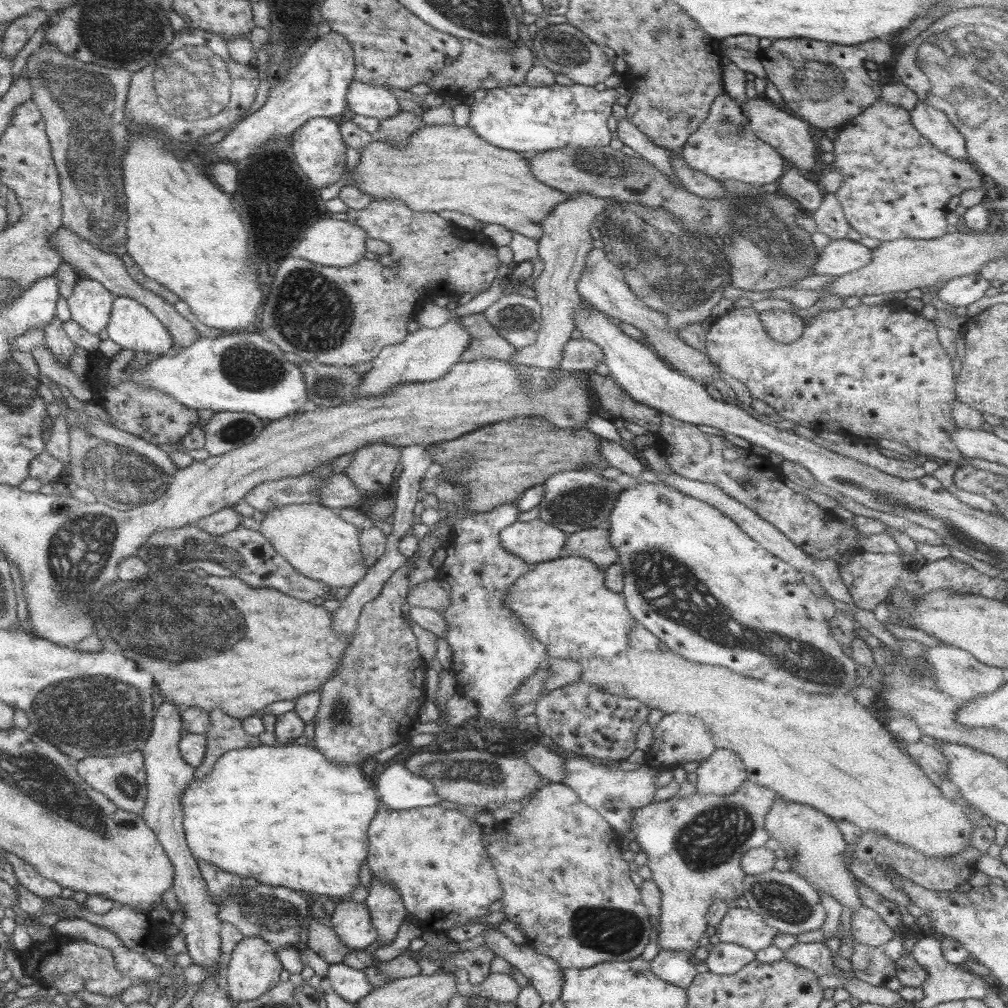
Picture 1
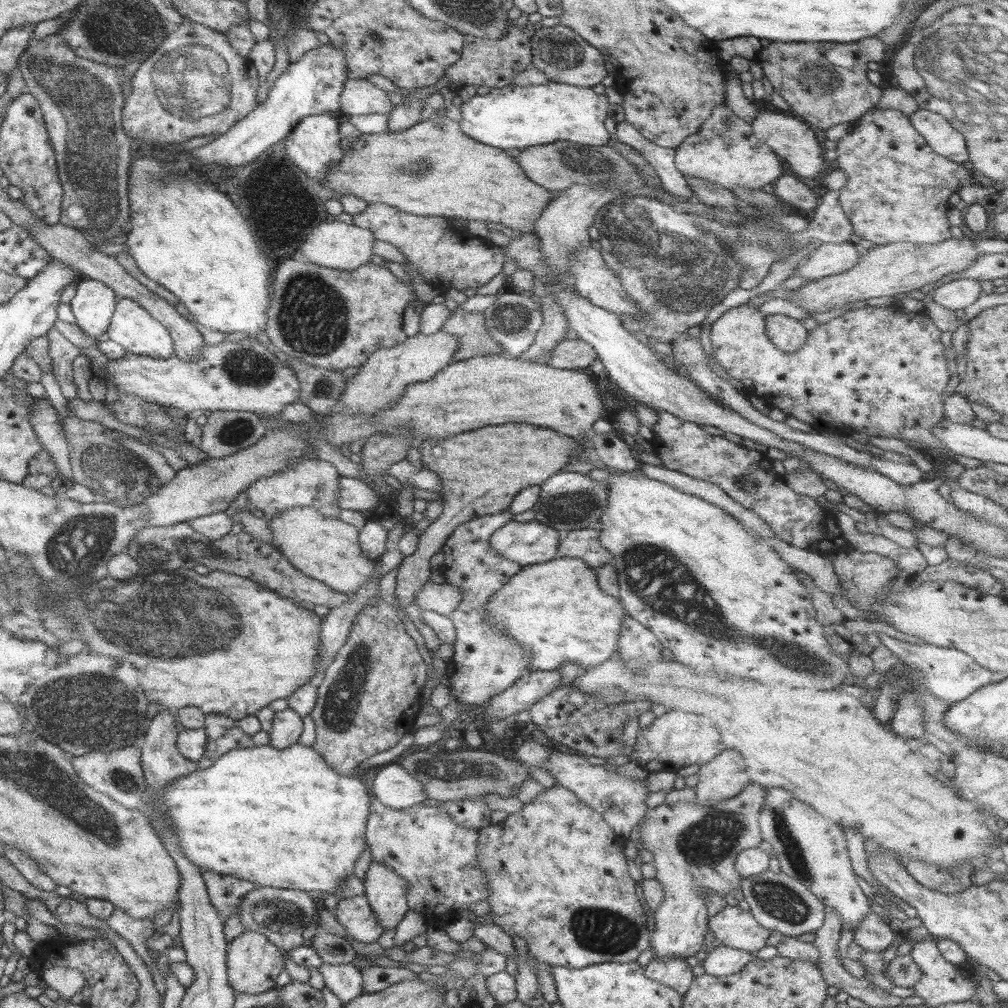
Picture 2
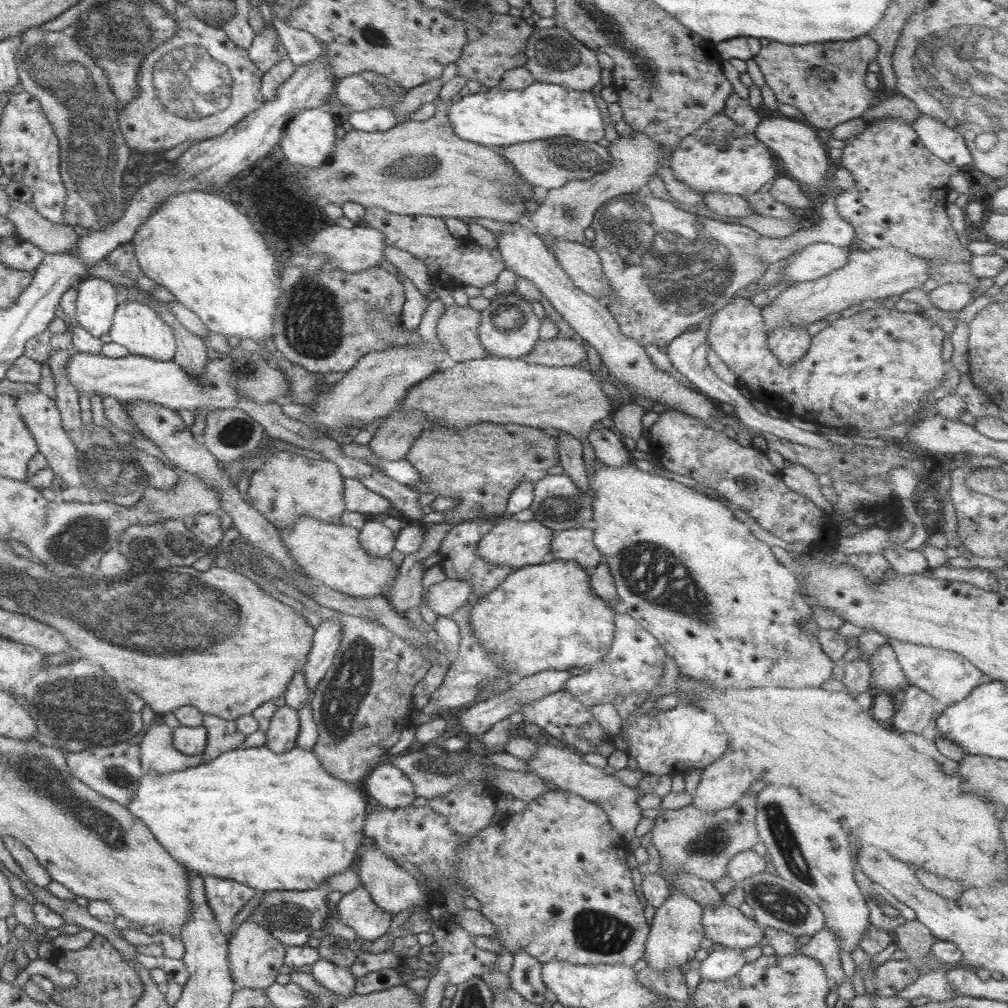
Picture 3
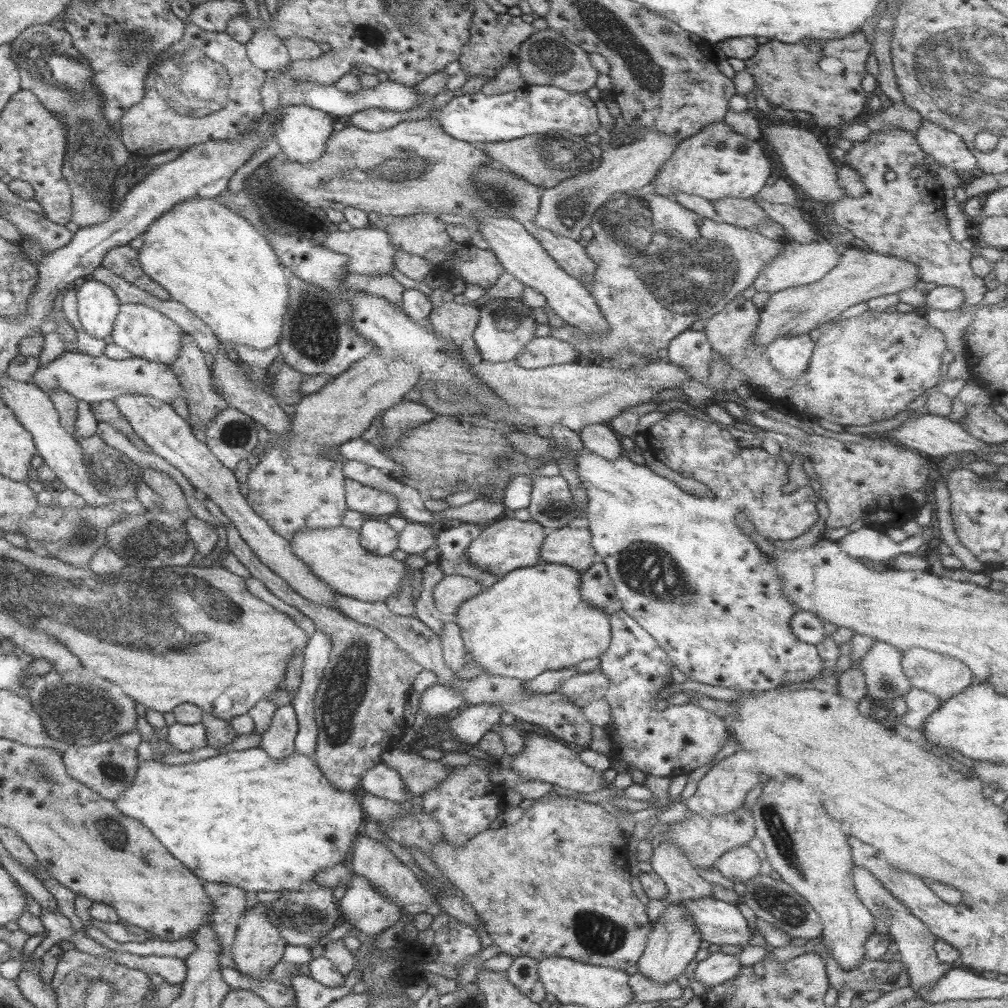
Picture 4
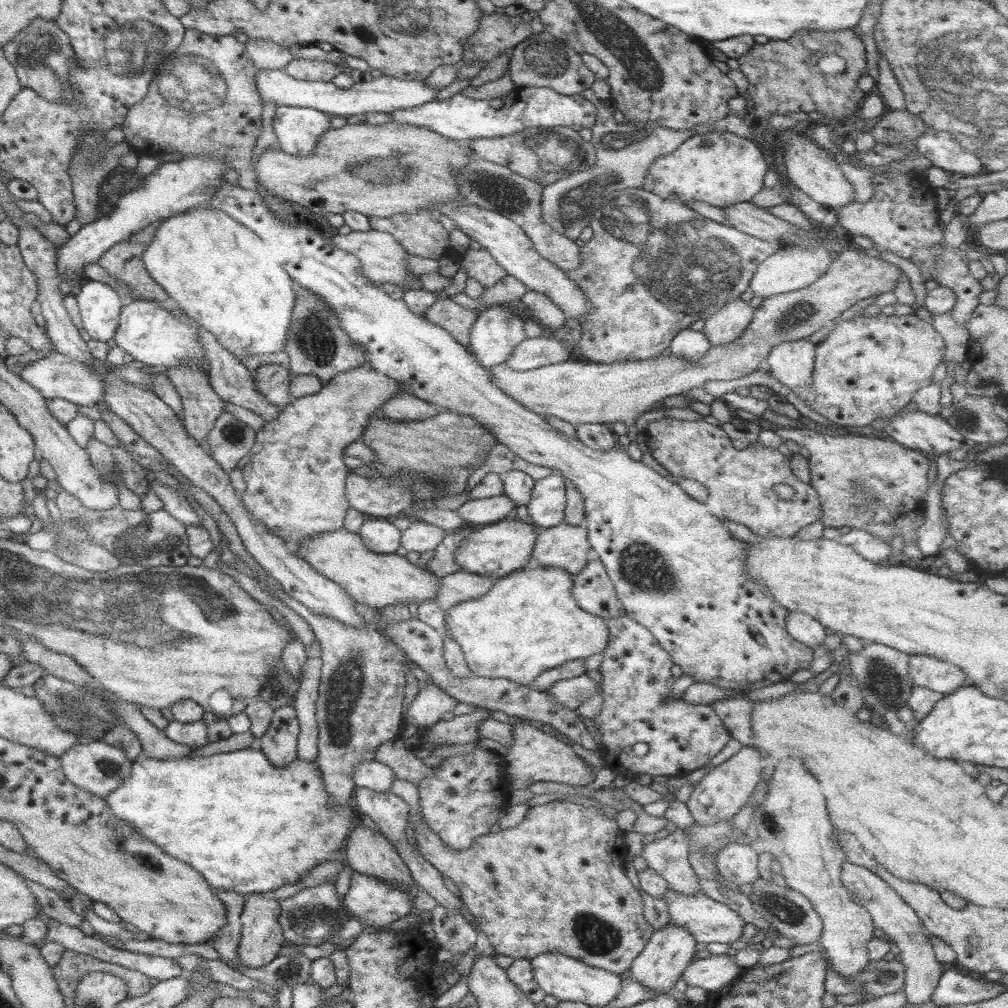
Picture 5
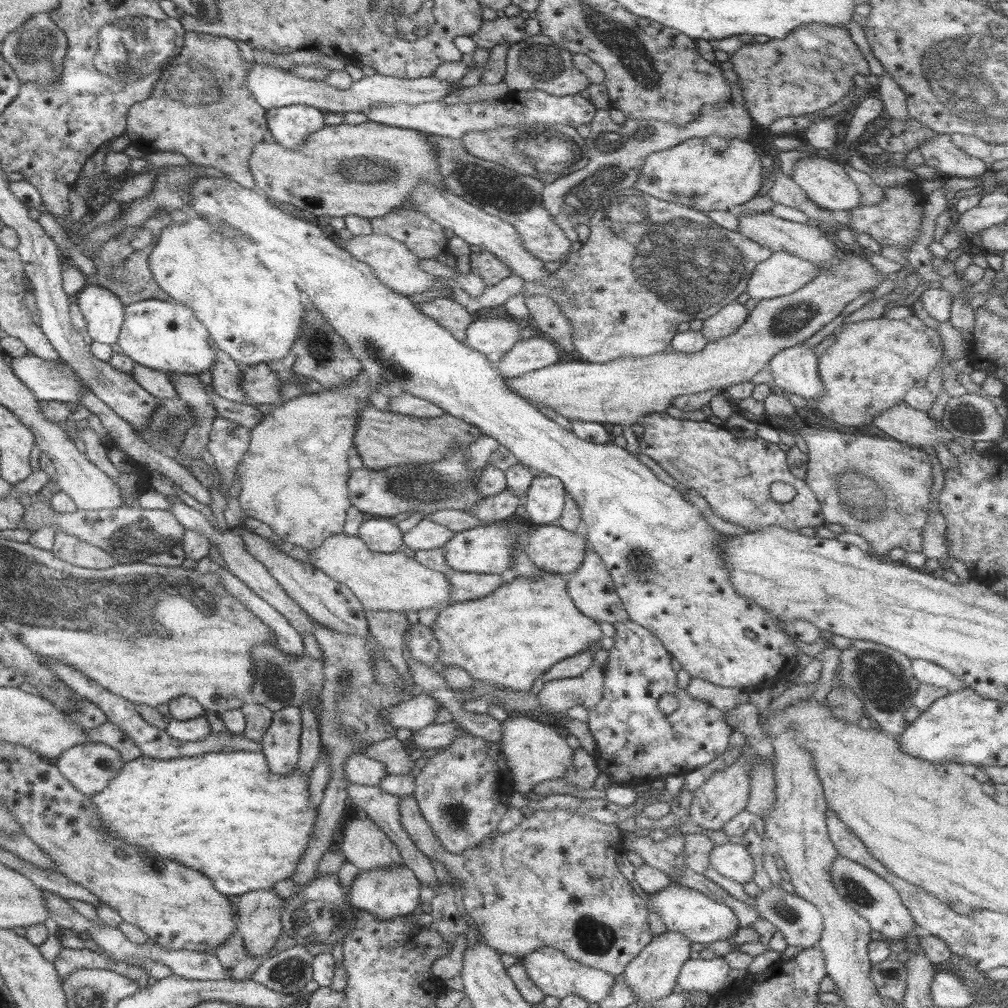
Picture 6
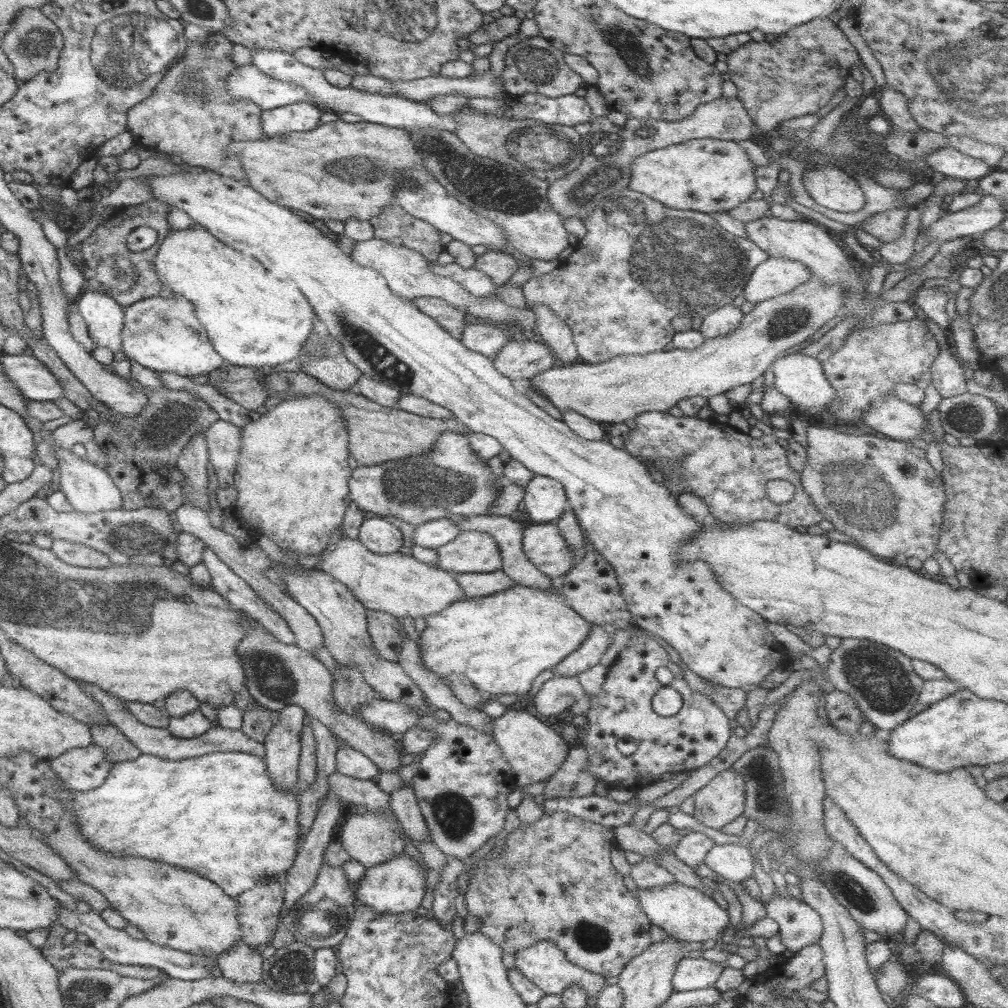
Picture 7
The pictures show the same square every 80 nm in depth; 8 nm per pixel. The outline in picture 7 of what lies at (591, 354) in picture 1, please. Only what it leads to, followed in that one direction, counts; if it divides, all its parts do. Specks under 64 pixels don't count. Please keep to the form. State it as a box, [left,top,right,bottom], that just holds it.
[493,339,554,381]

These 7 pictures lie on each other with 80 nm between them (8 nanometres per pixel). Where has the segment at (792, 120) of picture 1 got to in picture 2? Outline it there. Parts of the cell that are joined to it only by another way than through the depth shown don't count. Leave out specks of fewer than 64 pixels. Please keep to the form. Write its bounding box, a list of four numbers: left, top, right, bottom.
[751,110,825,178]

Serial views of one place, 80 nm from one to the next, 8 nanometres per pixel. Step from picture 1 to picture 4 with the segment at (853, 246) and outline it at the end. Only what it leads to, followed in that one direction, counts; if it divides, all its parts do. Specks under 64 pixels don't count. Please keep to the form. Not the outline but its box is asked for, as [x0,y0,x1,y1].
[753,239,841,293]

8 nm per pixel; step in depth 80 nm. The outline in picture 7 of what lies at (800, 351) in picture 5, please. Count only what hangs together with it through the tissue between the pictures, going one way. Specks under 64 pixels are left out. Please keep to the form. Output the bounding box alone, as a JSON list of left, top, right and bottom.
[770,351,835,415]

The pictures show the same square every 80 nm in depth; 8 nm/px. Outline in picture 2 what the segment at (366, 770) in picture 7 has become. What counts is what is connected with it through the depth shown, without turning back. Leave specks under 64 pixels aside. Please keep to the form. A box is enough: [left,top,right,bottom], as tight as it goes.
[371,762,427,810]

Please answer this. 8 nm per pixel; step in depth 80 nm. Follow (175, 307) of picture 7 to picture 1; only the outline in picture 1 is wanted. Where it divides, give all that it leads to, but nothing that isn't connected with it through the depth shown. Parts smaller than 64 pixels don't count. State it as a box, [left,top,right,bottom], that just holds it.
[106,297,175,356]

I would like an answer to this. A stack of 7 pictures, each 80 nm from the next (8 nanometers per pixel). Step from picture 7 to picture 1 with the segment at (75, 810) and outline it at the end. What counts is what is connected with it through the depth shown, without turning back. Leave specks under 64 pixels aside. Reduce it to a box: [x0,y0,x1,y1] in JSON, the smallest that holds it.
[182,744,381,899]

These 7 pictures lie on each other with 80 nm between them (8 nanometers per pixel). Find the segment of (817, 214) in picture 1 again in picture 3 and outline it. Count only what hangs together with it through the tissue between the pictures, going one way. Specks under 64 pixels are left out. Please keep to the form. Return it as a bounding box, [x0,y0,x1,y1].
[589,186,855,347]

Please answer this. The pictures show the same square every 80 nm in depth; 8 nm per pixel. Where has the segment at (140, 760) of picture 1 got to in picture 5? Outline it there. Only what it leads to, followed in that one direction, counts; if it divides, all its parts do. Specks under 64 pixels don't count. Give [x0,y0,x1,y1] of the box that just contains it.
[59,741,132,799]

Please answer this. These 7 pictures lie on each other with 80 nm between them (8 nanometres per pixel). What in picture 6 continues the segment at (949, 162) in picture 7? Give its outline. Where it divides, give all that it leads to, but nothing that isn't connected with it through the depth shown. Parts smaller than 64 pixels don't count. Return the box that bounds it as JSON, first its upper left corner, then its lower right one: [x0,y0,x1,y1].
[919,134,991,178]

